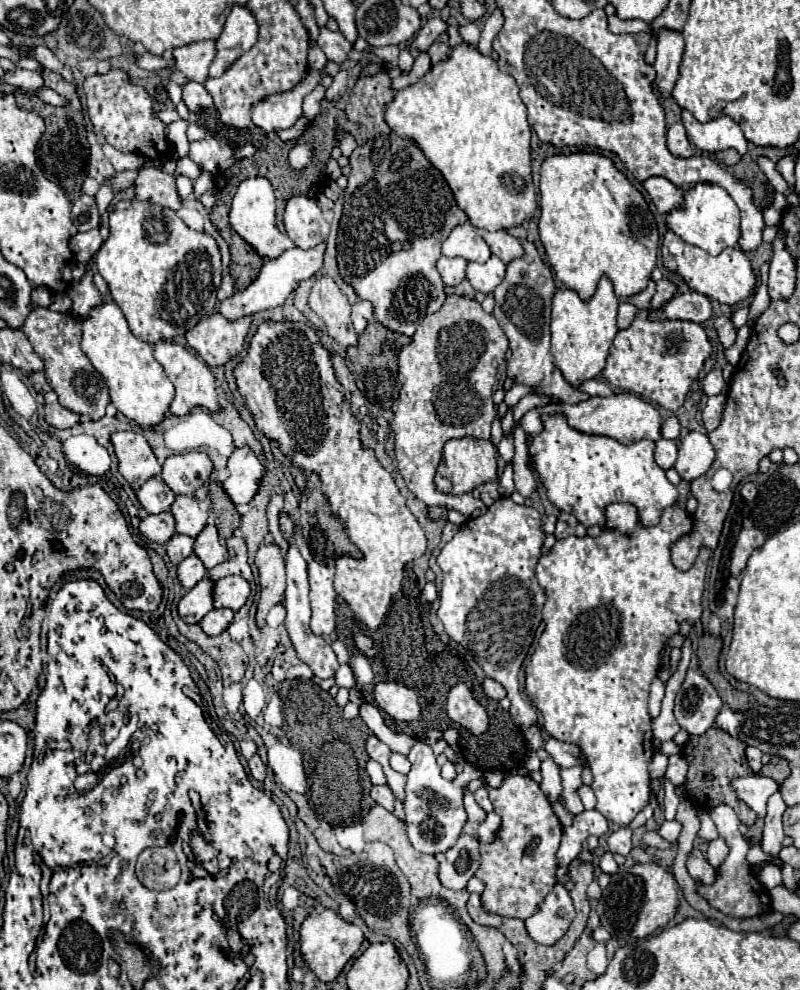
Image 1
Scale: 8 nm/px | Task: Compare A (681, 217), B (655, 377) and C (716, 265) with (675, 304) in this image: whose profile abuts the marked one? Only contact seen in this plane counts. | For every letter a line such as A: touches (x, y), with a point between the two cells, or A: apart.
A: apart
B: touches (673, 319)
C: touches (701, 294)

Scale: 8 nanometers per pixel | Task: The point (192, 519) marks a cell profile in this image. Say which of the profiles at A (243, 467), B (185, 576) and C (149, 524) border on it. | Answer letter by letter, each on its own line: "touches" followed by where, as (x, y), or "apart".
A: apart
B: apart
C: touches (173, 520)

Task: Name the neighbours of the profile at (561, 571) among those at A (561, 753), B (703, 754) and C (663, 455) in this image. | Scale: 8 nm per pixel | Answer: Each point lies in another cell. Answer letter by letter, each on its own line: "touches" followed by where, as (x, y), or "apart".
A: touches (568, 742)
B: apart
C: apart

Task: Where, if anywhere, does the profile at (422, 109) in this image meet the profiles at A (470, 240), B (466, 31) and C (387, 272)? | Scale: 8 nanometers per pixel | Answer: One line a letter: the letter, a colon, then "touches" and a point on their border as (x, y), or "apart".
A: touches (471, 223)
B: touches (469, 44)
C: touches (424, 155)

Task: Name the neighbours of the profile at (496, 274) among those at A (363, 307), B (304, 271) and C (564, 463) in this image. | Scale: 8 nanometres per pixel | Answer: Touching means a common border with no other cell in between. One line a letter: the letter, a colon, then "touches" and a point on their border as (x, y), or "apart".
A: apart
B: apart
C: apart

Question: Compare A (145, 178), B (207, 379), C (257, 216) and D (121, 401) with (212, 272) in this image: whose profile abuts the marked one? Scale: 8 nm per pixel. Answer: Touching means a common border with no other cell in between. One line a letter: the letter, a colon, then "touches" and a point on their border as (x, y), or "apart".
A: touches (154, 204)
B: touches (162, 340)
C: apart
D: touches (127, 322)

